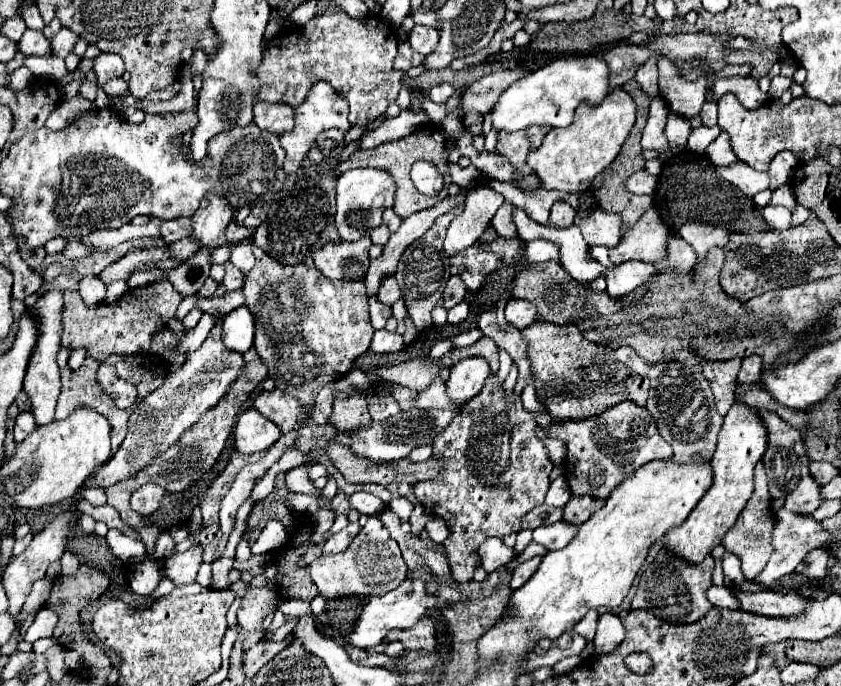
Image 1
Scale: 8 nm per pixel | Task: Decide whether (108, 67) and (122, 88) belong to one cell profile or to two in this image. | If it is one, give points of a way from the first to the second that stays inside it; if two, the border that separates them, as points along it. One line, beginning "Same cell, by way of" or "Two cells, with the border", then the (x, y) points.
Two cells, with the border (101, 86), (105, 83), (108, 83), (110, 80), (113, 80), (114, 78), (123, 77)

